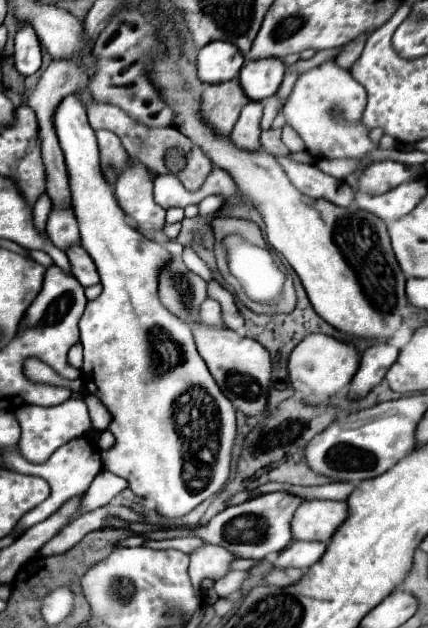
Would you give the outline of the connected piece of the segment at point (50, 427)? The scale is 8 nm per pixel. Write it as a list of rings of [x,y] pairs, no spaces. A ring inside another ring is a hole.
[[[67,399],[63,405],[57,407],[42,407],[37,405],[25,405],[16,412],[18,422],[21,422],[21,439],[19,449],[21,455],[31,463],[45,463],[55,449],[59,449],[63,443],[87,433],[91,429],[89,411],[85,405],[85,399]]]

